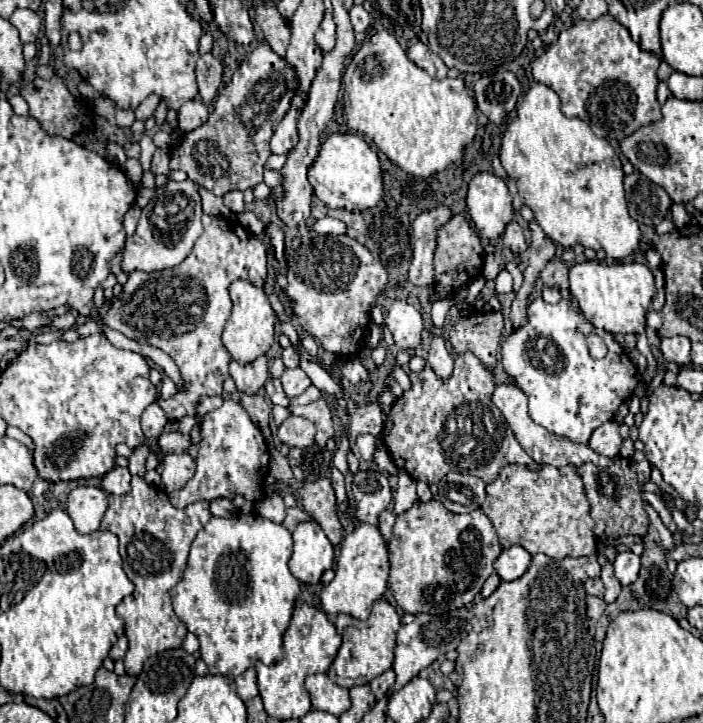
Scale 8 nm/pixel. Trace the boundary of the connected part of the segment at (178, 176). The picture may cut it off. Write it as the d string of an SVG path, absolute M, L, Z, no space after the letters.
M157 148L154 157L152 157L152 167L150 171L154 175L165 175L167 178L181 182L187 179L186 173L183 171L173 171L169 167L170 153L168 148Z

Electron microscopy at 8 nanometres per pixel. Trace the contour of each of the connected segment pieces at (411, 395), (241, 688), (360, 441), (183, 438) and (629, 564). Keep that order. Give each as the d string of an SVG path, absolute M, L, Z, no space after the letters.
M458 353L454 357L454 373L446 381L438 381L438 375L430 367L408 377L412 387L396 399L382 431L382 441L398 469L432 485L450 471L470 473L484 483L492 483L508 463L536 465L522 451L502 413L490 401L496 387L494 373L474 353Z
M254 667L246 669L240 677L234 679L234 683L236 683L236 691L238 691L242 701L250 701L252 697L258 695L258 683L256 683L256 671L254 671Z
M358 435L356 447L364 461L372 461L372 455L374 455L374 437L372 435Z
M172 431L172 433L162 433L158 439L158 445L164 453L184 453L190 449L192 445L192 437L184 435L180 431Z
M624 551L624 553L616 555L616 559L614 559L614 575L622 585L634 583L636 577L638 577L638 571L640 571L640 557L638 555L634 555L630 551Z

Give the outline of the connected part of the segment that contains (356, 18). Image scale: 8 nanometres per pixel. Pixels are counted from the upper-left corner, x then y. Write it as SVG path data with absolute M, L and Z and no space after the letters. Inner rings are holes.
M354 5L350 9L350 21L352 21L356 33L364 33L370 25L370 15L366 13L366 9L362 5Z

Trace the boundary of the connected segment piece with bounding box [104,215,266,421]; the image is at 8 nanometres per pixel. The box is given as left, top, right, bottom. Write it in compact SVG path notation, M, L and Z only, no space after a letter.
M202 215L202 225L204 231L192 253L178 267L154 273L130 273L120 297L104 315L108 327L136 341L148 341L168 353L178 365L184 389L168 399L158 397L156 401L170 421L196 415L200 397L222 393L230 355L220 337L232 307L228 297L230 283L246 277L252 283L262 285L266 279L266 245L254 233L216 215Z

